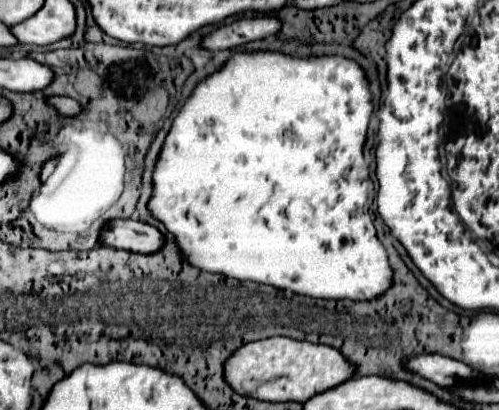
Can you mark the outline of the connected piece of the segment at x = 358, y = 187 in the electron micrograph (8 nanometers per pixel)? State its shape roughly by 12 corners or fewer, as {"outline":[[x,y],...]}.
{"outline":[[235,54],[163,144],[189,264],[371,300],[363,70]]}

